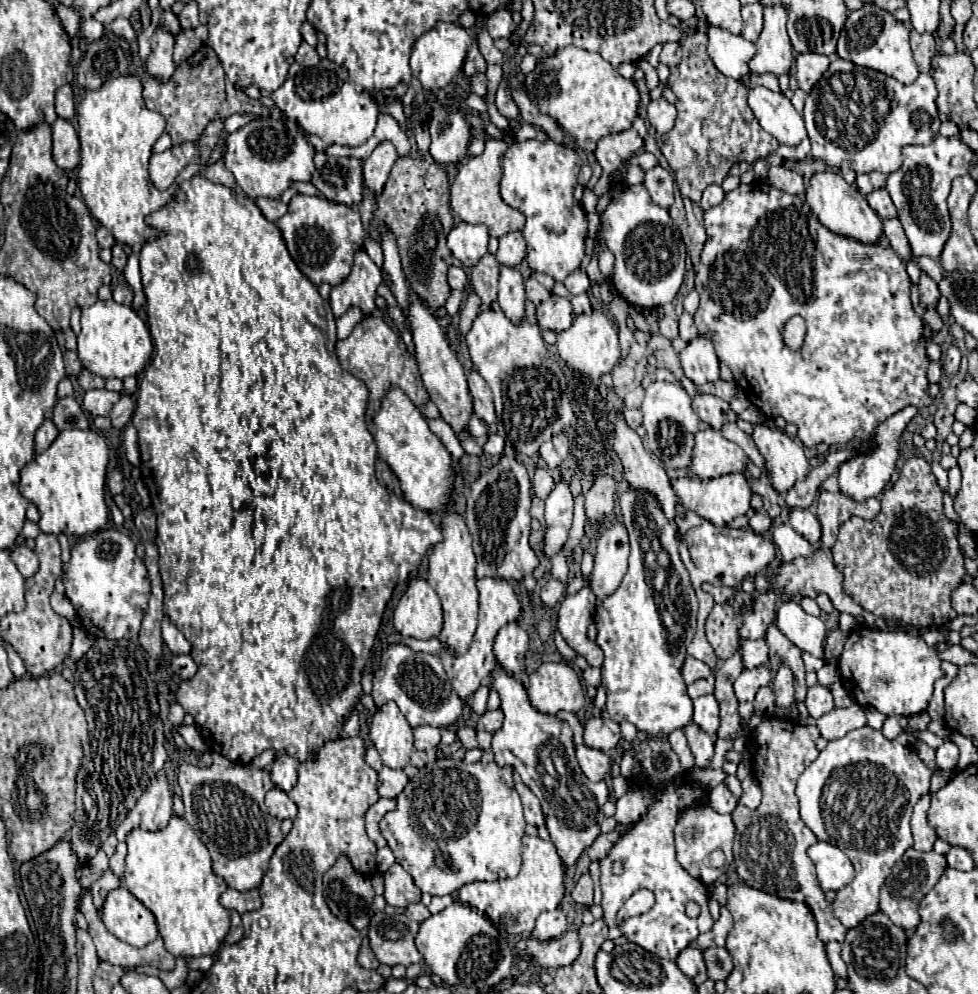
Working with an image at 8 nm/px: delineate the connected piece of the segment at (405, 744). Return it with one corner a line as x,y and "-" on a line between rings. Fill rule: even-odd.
394,702
378,708
370,726
370,740
374,742
382,764
402,770
410,764
414,752
412,728

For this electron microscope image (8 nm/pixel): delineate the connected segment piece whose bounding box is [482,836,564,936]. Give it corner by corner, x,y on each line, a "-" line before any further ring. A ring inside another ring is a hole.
524,836
522,838
522,868
518,876
500,880
492,892
494,900
484,906
484,914
494,924
502,924
512,936
526,936
532,932
534,922
540,912
556,910
564,896
564,866
556,852
556,846
550,840
542,840
540,836

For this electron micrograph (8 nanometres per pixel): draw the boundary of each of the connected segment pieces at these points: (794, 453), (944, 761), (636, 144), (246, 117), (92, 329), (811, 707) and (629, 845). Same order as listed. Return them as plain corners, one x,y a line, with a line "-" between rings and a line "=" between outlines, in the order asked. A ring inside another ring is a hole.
758,424
754,426
752,438
758,450
764,454
766,466
770,470
770,482
780,494
790,490
794,482
808,474
808,460
804,456
802,444
784,430
=
944,740
944,744
936,750
936,762
942,770
952,770
956,768
958,764
958,756
960,756
960,750
958,746
952,742
952,740
=
636,118
632,128
598,140
594,156
604,170
602,178
608,178
610,172
614,172
624,160
628,160
632,154
636,154
644,144
644,136
646,136
646,124
642,118
=
234,114
224,120
224,129
226,134
229,135
234,130
240,129
244,124
250,122
250,120
255,119
256,117
252,114
=
98,300
82,310
82,332
78,334
78,358
86,370
102,378
136,376
152,356
152,338
144,320
130,308
114,300
=
820,684
808,688
808,694
806,694
806,700
804,700
806,708
808,708
808,714
812,718
820,718
824,716
826,712
830,712
834,708
834,702
832,702
832,692
=
688,772
682,776
676,776
670,780
670,784
664,786
648,786
654,790
654,798
648,804
646,814
634,822
612,846
608,856
600,860
600,882
602,882
602,908
604,908
604,922
608,926
618,926
620,932
628,938
628,942
642,946
646,952
654,956
662,956
666,960
676,960
678,954
692,944
698,934
708,932
714,926
714,920
708,912
708,888
698,880
692,878
676,860
674,852
674,826
678,822
678,816
682,810
698,806
706,800
708,792
706,788
696,782
-
620,860
624,864
624,872
620,876
614,876
610,872
612,862
-
648,888
654,896
656,902
654,906
636,918
626,918
618,920
618,912
624,906
624,900
628,900
636,890
-
694,900
700,904
700,916
698,918
688,918
684,914
684,906

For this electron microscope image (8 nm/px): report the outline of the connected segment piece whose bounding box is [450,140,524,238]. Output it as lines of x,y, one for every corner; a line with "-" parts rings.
486,140
486,150
480,156
468,158
466,164
460,166
454,182
452,182
452,194
450,194
450,208
452,212
462,218
464,222
470,224
484,224
488,226
490,238
502,238
508,232
516,232
524,228
524,216
504,204
498,192
500,176
502,176
502,166
500,166
500,156
506,150
506,144
502,140

